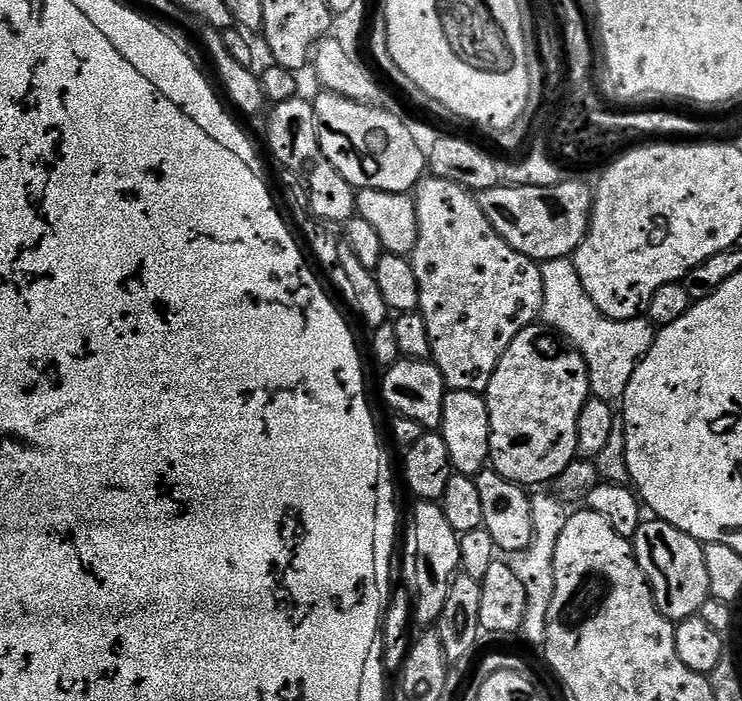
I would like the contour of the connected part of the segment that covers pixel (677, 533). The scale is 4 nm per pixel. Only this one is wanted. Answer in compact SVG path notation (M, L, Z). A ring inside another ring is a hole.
M665 520L643 522L634 541L634 551L640 569L644 571L644 577L652 587L652 596L656 599L656 605L666 619L679 622L697 615L700 607L710 599L710 574L706 574L704 545L699 540L690 538L690 534L682 534L682 530L670 526L670 522Z

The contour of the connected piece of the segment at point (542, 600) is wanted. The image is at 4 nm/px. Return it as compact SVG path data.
M555 494L549 496L532 496L530 514L534 514L534 538L532 544L519 557L520 564L515 565L518 578L522 578L522 586L526 586L526 618L522 636L536 646L543 645L546 638L546 622L550 614L550 602L554 602L554 554L558 546L558 538L562 538L562 530L566 530L566 522L570 515L563 500Z

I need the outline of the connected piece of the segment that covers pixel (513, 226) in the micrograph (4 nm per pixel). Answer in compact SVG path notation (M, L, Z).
M564 180L543 188L537 184L513 184L486 190L476 196L494 230L514 250L529 256L531 260L564 260L571 257L584 240L588 224L592 221L594 192L580 180Z

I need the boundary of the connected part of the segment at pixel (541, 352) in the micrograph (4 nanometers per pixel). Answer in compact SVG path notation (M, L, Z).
M537 322L526 326L526 330L522 330L518 334L518 338L514 338L514 342L510 342L510 346L506 350L506 354L502 354L502 358L498 362L498 366L494 370L494 378L490 378L490 386L486 393L488 402L488 413L490 414L490 457L491 467L498 474L502 474L502 478L506 478L510 482L521 486L529 486L528 484L548 484L551 485L555 481L558 474L562 474L562 470L566 470L566 466L570 466L572 460L577 459L578 453L578 414L582 414L582 406L590 399L590 389L588 387L588 367L582 358L582 354L576 348L572 347L571 342L565 340L560 333L548 327L543 322Z

